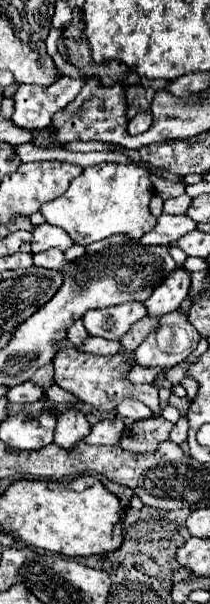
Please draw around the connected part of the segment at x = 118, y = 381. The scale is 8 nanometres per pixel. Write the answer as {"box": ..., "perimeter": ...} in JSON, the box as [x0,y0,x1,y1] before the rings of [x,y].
{"box":[54,351,160,415],"perimeter":[[[60,351],[54,361],[54,381],[74,393],[80,401],[90,403],[94,409],[106,413],[114,411],[122,399],[140,399],[144,405],[148,405],[154,413],[160,415],[160,399],[158,399],[158,389],[152,385],[134,385],[128,381],[128,371],[132,369],[130,355],[92,355],[84,351]]]}

